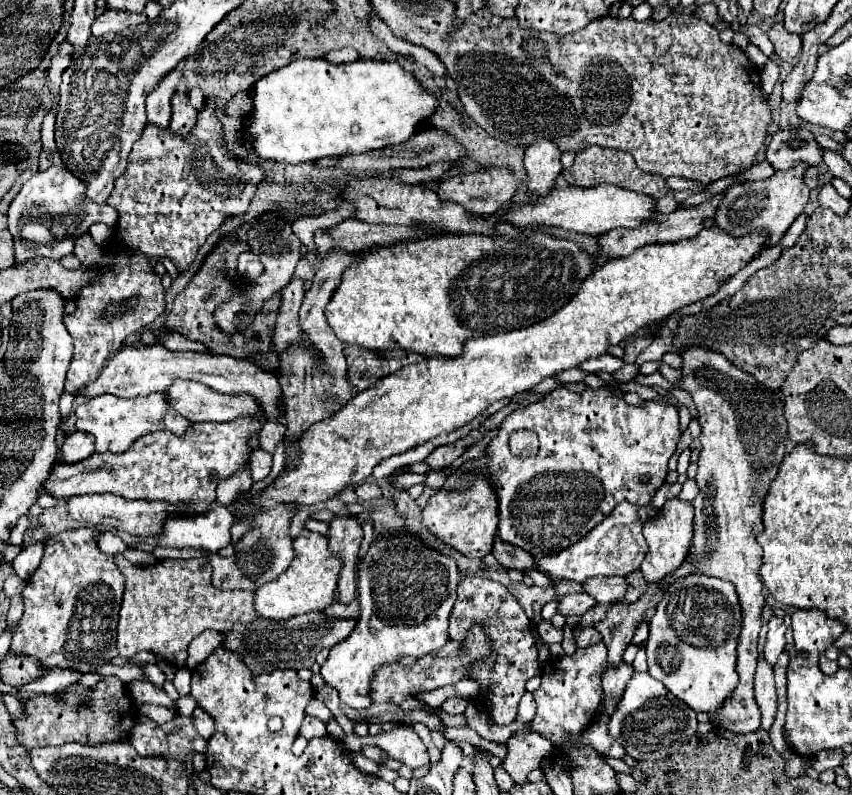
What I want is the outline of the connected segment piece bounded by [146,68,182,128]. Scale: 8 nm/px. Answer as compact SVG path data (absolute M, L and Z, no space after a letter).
M174 68L148 94L148 98L146 98L146 110L148 110L148 122L150 124L156 124L158 128L168 128L170 118L172 118L170 98L172 98L172 94L178 88L180 78L182 78L182 70L180 68Z

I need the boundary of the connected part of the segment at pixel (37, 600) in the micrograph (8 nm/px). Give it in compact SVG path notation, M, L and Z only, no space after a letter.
M78 528L48 536L42 562L24 588L24 614L10 652L32 656L42 668L96 672L118 656L116 626L124 592L122 572L96 546L96 530Z

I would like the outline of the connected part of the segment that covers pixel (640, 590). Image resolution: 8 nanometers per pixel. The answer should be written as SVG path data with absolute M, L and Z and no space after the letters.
M636 570L636 572L632 572L632 574L628 574L626 576L626 582L628 582L628 590L626 590L626 594L624 594L624 598L622 598L622 602L636 602L644 592L646 592L646 582L642 582L642 572L640 570Z

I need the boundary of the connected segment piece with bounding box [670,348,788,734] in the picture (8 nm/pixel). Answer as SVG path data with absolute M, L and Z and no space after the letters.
M694 348L686 352L686 368L682 370L682 380L678 388L688 390L696 408L698 408L697 420L700 423L700 442L702 450L698 456L698 496L694 498L694 540L690 546L690 554L684 560L684 564L670 574L670 582L690 576L690 574L704 574L704 576L714 576L720 580L728 580L734 584L740 608L742 608L742 630L738 638L738 662L736 662L736 672L738 672L738 686L734 688L734 694L726 698L726 702L712 714L710 712L710 722L714 726L720 726L724 730L736 732L736 734L748 734L756 732L760 728L760 708L756 704L754 696L754 675L758 661L758 640L760 626L762 626L762 608L766 606L766 596L764 596L764 584L760 580L758 568L762 566L762 546L758 546L756 536L762 534L764 524L762 524L762 504L764 496L770 488L770 484L776 480L780 464L786 456L784 446L786 446L786 418L784 418L784 406L782 406L782 396L780 392L764 390L750 374L730 366L722 354L714 354L710 350Z

